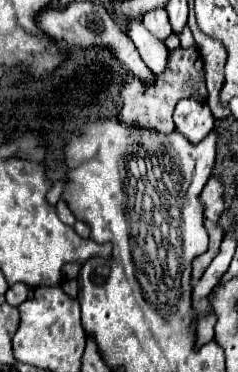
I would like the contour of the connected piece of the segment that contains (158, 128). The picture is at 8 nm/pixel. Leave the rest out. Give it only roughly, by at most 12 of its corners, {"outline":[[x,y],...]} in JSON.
{"outline":[[177,48],[155,86],[123,76],[119,116],[171,134],[181,98],[207,98],[197,48]]}

